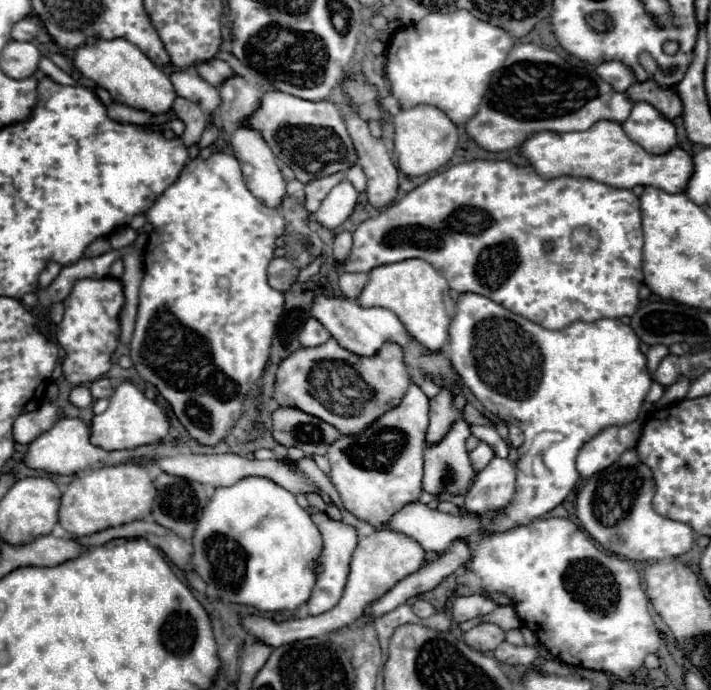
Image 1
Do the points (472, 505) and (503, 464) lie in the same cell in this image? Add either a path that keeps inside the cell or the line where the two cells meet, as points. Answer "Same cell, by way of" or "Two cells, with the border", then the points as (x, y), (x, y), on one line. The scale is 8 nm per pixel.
Same cell, by way of (476, 501), (480, 490)

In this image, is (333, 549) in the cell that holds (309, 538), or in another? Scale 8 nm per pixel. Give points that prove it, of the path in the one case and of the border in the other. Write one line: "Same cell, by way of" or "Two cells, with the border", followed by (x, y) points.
Two cells, with the border (310, 599), (318, 578), (318, 574), (313, 570), (313, 564), (320, 557), (323, 549), (322, 534), (314, 521), (312, 521), (311, 514)

